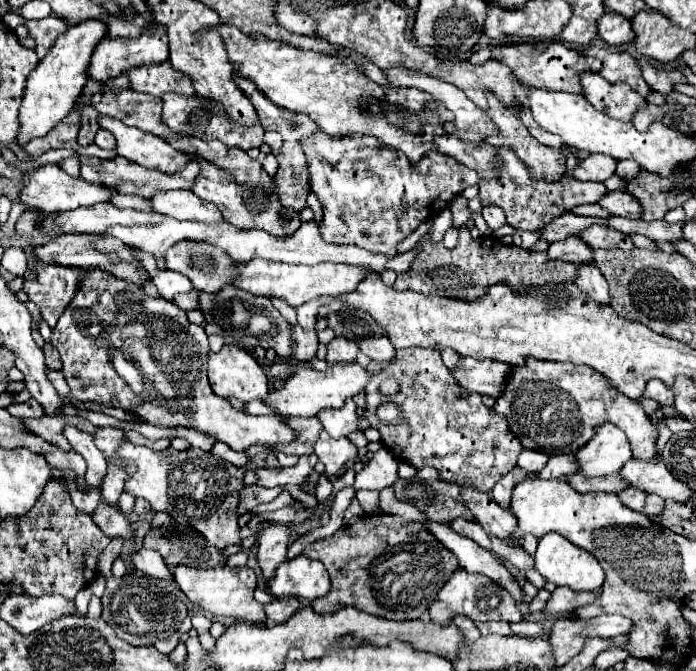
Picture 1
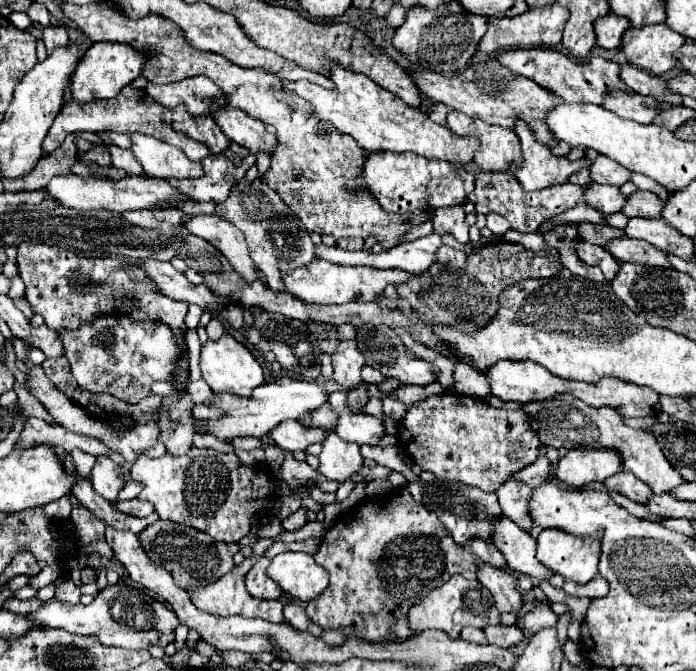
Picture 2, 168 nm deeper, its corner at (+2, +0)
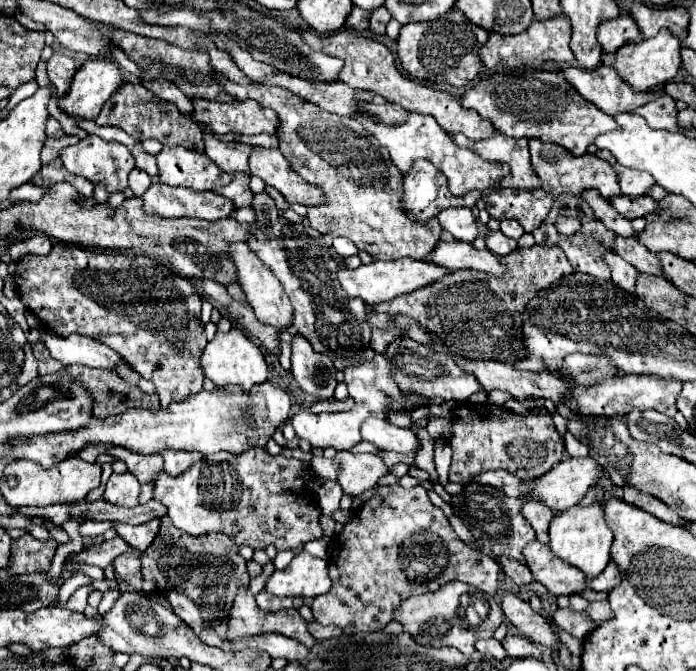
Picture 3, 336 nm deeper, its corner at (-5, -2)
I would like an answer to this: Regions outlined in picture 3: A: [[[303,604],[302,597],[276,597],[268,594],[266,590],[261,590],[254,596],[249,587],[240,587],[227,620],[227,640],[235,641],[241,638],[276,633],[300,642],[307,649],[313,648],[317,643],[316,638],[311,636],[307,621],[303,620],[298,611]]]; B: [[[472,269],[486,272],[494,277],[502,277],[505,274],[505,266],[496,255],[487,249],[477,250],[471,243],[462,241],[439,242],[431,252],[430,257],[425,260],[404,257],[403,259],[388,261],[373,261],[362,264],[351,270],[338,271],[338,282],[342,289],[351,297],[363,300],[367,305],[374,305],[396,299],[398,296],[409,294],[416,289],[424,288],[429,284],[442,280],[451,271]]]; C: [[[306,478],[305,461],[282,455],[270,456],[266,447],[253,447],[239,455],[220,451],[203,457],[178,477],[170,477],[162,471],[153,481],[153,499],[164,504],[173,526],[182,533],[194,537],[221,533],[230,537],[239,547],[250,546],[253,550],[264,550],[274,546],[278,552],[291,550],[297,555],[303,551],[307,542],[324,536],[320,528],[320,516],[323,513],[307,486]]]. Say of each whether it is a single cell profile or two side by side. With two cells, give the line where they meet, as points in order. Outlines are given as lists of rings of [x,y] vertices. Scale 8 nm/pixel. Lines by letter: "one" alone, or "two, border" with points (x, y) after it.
A: two, border (255, 596), (255, 603), (263, 611), (297, 609)
B: two, border (427, 261), (444, 265), (451, 270)
C: one

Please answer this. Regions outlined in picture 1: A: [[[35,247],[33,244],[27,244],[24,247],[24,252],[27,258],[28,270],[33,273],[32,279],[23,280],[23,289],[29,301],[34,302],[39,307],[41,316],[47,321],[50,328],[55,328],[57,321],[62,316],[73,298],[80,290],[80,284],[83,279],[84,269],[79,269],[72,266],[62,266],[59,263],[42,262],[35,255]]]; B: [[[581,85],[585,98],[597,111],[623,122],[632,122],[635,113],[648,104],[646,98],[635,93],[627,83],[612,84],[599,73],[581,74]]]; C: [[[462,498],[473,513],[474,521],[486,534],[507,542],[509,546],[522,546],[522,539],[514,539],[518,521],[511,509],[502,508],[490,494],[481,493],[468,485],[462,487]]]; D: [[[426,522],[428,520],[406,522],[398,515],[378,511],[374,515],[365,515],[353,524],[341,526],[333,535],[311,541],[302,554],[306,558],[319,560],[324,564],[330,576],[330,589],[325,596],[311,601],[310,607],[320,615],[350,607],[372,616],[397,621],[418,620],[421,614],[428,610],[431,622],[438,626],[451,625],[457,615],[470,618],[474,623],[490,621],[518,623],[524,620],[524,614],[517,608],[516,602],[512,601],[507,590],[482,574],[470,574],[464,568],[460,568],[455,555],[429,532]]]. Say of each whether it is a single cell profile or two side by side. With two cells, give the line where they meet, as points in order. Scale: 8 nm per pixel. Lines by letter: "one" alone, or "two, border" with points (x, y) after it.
A: one
B: one
C: one
D: two, border (459, 567), (436, 593), (428, 609)

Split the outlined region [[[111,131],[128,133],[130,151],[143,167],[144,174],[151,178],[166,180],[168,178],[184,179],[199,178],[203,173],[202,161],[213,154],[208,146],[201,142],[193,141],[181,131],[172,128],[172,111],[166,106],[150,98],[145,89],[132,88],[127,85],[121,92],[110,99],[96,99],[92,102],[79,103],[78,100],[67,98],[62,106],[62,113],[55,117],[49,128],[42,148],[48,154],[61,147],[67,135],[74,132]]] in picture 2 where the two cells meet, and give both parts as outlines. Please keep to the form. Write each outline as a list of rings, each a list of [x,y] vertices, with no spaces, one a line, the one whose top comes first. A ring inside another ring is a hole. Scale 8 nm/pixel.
[[[127,85],[121,89],[121,92],[110,99],[96,99],[92,102],[79,103],[78,100],[67,98],[66,103],[62,106],[62,113],[55,117],[51,128],[49,128],[42,148],[48,154],[61,147],[67,135],[74,132],[96,132],[111,131],[117,133],[141,133],[149,137],[157,138],[167,144],[180,148],[186,156],[196,162],[202,162],[207,156],[213,154],[208,146],[202,145],[201,142],[193,141],[192,138],[186,137],[181,131],[172,128],[172,111],[166,106],[150,98],[145,93],[145,89],[132,88]]]
[[[128,133],[130,151],[151,178],[199,178],[203,173],[202,162],[189,159],[184,152],[171,144],[141,133]]]

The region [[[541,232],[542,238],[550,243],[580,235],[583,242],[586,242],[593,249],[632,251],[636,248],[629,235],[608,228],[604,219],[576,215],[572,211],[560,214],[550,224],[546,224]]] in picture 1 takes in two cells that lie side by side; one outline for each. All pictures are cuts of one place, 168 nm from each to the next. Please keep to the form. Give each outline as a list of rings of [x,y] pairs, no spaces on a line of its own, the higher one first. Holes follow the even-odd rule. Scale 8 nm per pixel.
[[[570,211],[565,214],[560,214],[560,216],[553,219],[550,224],[546,224],[541,231],[541,235],[547,242],[560,242],[567,237],[581,235],[583,231],[587,231],[589,227],[595,224],[608,227],[607,222],[604,219],[576,215]]]
[[[595,224],[580,235],[583,242],[586,242],[593,249],[620,249],[624,251],[634,250],[635,245],[632,238],[627,234]]]

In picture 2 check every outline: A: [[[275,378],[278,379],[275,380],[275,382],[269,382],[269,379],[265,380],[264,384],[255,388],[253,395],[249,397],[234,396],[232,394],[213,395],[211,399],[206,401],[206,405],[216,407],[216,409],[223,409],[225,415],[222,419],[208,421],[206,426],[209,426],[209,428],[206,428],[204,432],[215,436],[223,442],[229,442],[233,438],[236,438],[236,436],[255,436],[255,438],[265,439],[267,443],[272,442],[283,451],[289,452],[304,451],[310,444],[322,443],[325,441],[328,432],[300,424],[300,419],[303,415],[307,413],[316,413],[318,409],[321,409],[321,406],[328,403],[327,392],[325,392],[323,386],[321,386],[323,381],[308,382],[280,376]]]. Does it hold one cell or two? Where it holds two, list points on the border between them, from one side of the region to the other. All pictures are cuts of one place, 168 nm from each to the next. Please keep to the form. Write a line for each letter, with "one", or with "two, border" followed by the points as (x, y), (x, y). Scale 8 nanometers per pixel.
A: two, border (299, 421), (283, 420), (265, 438)

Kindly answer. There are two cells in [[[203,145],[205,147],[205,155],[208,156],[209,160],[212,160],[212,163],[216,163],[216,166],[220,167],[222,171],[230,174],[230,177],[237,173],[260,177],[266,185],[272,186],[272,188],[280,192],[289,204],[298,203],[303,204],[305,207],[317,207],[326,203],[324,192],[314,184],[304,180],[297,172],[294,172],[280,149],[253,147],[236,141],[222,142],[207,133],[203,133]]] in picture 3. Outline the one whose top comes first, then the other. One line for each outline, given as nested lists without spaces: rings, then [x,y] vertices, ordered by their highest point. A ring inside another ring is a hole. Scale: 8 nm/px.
[[[203,133],[205,155],[212,163],[227,174],[234,176],[237,173],[251,175],[249,169],[249,156],[252,155],[253,146],[235,142],[222,142],[214,136]]]
[[[260,146],[253,147],[252,155],[249,156],[249,169],[251,175],[260,177],[266,185],[272,186],[272,188],[280,192],[289,204],[298,203],[303,204],[305,207],[317,207],[320,204],[326,203],[324,192],[314,184],[310,184],[310,182],[304,180],[297,172],[294,172],[286,157],[280,152],[280,149]]]

